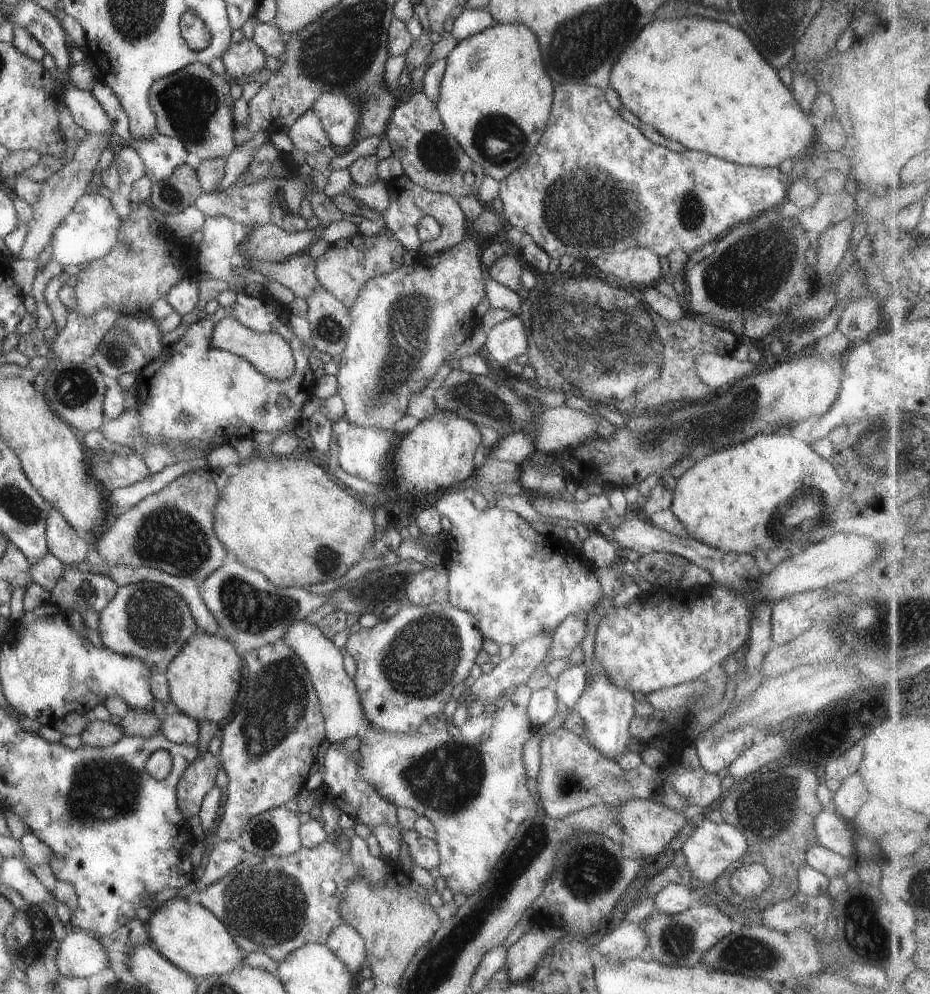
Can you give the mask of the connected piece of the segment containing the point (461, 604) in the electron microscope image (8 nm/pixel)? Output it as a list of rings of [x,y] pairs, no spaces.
[[[457,489],[445,490],[439,494],[439,490],[435,492],[438,494],[437,498],[433,500],[433,508],[441,514],[441,516],[446,516],[449,519],[451,527],[446,532],[445,541],[445,552],[442,556],[442,566],[446,568],[448,577],[446,582],[446,589],[448,592],[448,603],[454,606],[456,609],[468,612],[475,617],[477,621],[479,632],[481,636],[487,640],[493,641],[498,646],[501,644],[507,644],[507,646],[514,647],[519,644],[523,639],[529,638],[531,635],[537,633],[551,633],[554,628],[569,614],[579,616],[579,618],[584,619],[587,616],[587,612],[596,606],[597,601],[601,598],[601,586],[600,582],[595,578],[593,574],[593,569],[587,562],[582,563],[580,556],[574,552],[572,540],[566,540],[564,542],[559,542],[557,537],[551,537],[542,535],[541,533],[535,531],[530,527],[530,524],[521,519],[515,512],[507,511],[505,509],[500,509],[499,507],[487,508],[483,510],[477,510],[471,502],[469,502],[468,490],[465,492],[457,492]]]

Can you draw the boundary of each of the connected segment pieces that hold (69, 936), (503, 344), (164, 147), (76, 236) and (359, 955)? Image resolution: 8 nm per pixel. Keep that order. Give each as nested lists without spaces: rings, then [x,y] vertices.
[[[68,929],[59,941],[54,965],[58,974],[65,977],[87,978],[107,967],[105,951],[99,941],[87,931]]]
[[[515,315],[496,324],[486,333],[484,341],[487,348],[487,360],[497,368],[526,352],[529,340],[526,335],[527,328],[522,320]]]
[[[155,133],[146,139],[132,138],[129,144],[138,151],[143,167],[143,175],[151,182],[160,181],[167,178],[176,166],[185,163],[187,150],[178,138],[168,137]]]
[[[88,191],[75,201],[74,207],[50,234],[51,256],[49,260],[65,266],[70,261],[77,262],[102,257],[116,243],[119,225],[119,215],[111,206],[109,199],[102,197],[98,192]]]
[[[337,925],[329,933],[324,945],[345,965],[353,976],[358,977],[364,961],[364,940],[349,925]]]

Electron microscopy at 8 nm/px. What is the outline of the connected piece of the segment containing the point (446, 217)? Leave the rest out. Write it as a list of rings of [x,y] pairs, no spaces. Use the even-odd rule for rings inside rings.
[[[396,172],[389,181],[386,181],[385,186],[388,194],[388,203],[385,210],[382,210],[377,215],[383,219],[384,226],[404,249],[416,251],[419,248],[422,241],[417,236],[417,225],[423,215],[431,216],[439,224],[441,246],[443,248],[455,246],[455,244],[463,240],[463,231],[467,227],[467,222],[459,208],[457,198],[447,193],[436,193],[425,190],[413,184],[400,172]]]

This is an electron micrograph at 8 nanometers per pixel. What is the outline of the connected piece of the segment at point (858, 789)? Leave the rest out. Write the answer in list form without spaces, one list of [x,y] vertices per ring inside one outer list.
[[[857,770],[853,776],[848,776],[839,783],[831,800],[831,806],[835,808],[831,809],[847,823],[847,820],[851,820],[857,814],[859,806],[865,800],[867,800],[867,791],[862,780],[859,780],[859,770]]]

